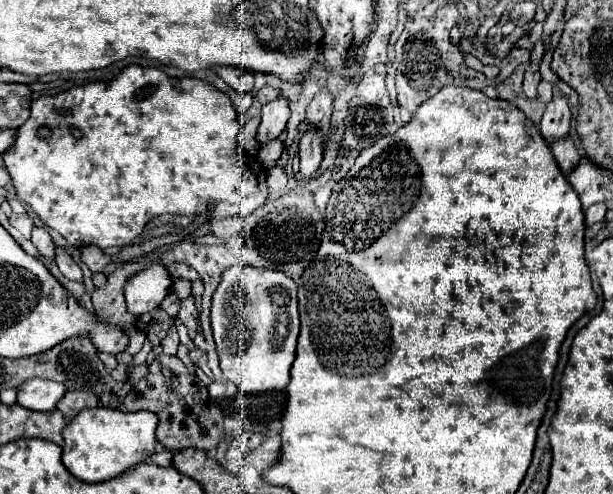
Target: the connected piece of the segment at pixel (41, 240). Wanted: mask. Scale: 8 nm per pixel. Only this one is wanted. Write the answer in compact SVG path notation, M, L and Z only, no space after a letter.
M35 227L33 233L31 233L31 243L39 249L39 253L41 253L43 257L49 257L49 259L55 257L55 243L53 243L51 235L49 235L45 229Z

